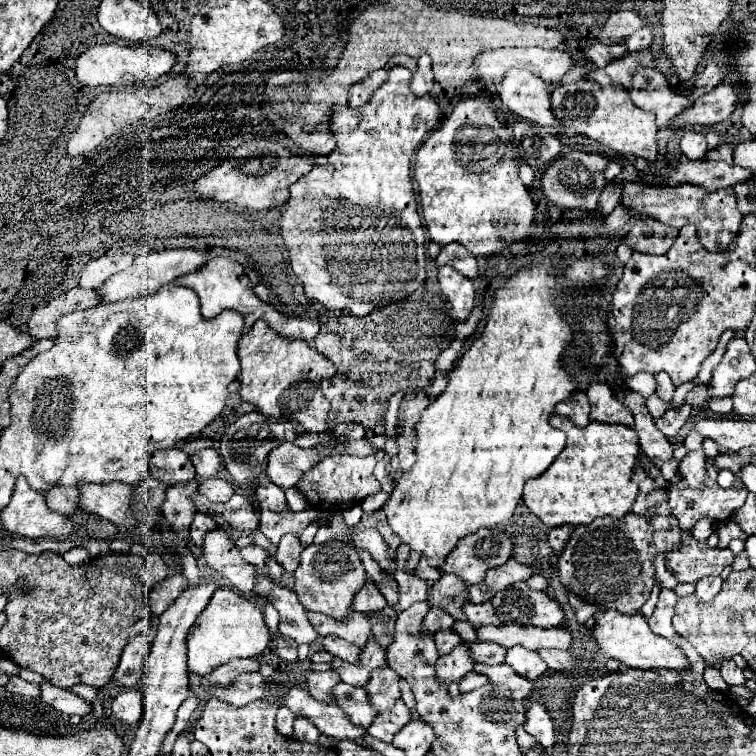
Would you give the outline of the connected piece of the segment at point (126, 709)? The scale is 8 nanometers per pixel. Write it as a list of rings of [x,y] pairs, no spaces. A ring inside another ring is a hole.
[[[124,690],[112,702],[112,712],[124,724],[136,724],[142,718],[142,694],[138,690]]]

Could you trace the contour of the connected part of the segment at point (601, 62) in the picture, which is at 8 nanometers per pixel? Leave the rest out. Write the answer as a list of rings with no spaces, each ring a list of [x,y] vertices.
[[[592,40],[590,46],[586,48],[584,56],[586,56],[586,62],[590,62],[590,64],[594,64],[594,66],[606,66],[608,60],[614,60],[616,56],[622,56],[622,54],[626,54],[626,52],[628,52],[628,50],[626,50],[626,46],[622,46],[622,44],[606,46],[606,44],[598,42],[598,40]]]

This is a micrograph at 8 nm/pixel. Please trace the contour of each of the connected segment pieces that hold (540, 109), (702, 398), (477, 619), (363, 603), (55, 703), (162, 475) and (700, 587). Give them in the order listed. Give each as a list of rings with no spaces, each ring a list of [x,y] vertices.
[[[512,68],[498,84],[498,98],[510,112],[542,126],[558,126],[550,108],[550,92],[552,86],[528,70]]]
[[[700,384],[696,386],[692,392],[688,392],[688,396],[684,398],[684,402],[692,404],[692,406],[704,406],[708,402],[708,384]]]
[[[466,602],[462,606],[464,614],[468,616],[468,622],[474,624],[474,626],[486,626],[486,624],[500,624],[498,616],[494,614],[494,608],[490,602],[482,602],[482,604],[472,604],[472,602]]]
[[[368,580],[368,582],[364,584],[364,588],[356,594],[356,598],[354,598],[354,602],[352,602],[352,608],[354,608],[356,612],[362,612],[362,614],[372,614],[372,612],[376,612],[376,610],[382,610],[386,604],[388,604],[388,602],[386,602],[386,598],[382,596],[382,592],[378,590],[378,586],[376,586],[372,580]]]
[[[48,682],[40,684],[40,700],[48,706],[52,706],[58,712],[64,714],[78,714],[78,716],[86,716],[90,712],[90,704],[86,704],[82,698],[78,698],[76,694],[72,694],[70,690],[62,690],[56,688]]]
[[[180,448],[154,452],[150,458],[150,474],[156,480],[170,484],[170,486],[180,484],[180,482],[188,482],[196,476],[190,456],[184,454]]]
[[[714,576],[714,578],[702,578],[698,584],[696,584],[696,596],[698,600],[702,602],[710,602],[722,588],[722,578],[720,576]]]

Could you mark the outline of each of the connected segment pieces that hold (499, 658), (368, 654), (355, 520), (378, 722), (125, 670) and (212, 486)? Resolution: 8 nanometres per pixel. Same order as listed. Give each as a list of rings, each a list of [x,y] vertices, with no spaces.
[[[486,642],[468,644],[468,650],[470,650],[472,660],[482,662],[482,664],[500,664],[504,662],[504,654],[506,654],[506,648],[498,644],[486,644]]]
[[[370,640],[362,650],[362,656],[360,656],[358,664],[354,664],[354,666],[360,666],[366,672],[372,672],[374,668],[384,668],[386,666],[386,656],[384,656],[382,646],[378,646],[374,640]]]
[[[356,504],[350,508],[344,509],[341,511],[341,514],[344,518],[344,521],[348,527],[353,527],[354,525],[359,523],[359,520],[362,517],[362,509]]]
[[[396,700],[396,704],[394,704],[392,710],[380,712],[376,716],[376,720],[368,728],[368,734],[374,736],[374,738],[378,738],[378,740],[392,742],[392,736],[400,728],[404,728],[408,722],[410,722],[410,710],[406,708],[406,704],[402,700]]]
[[[148,632],[134,636],[126,644],[126,648],[120,656],[120,664],[118,664],[114,678],[112,678],[116,682],[116,686],[120,686],[120,688],[134,688],[136,686],[136,682],[142,678],[144,660],[148,656],[148,650],[150,650]]]
[[[204,478],[200,480],[200,494],[204,494],[210,502],[228,502],[234,494],[234,488],[220,478]]]

